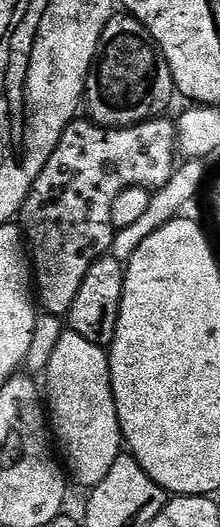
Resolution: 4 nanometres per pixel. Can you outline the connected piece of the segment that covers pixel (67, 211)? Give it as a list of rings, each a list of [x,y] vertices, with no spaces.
[[[78,117],[64,129],[20,212],[22,238],[32,260],[36,303],[43,312],[59,317],[69,313],[72,301],[76,301],[76,293],[80,293],[80,285],[84,285],[84,277],[88,277],[88,269],[92,269],[97,259],[111,254],[116,234],[112,205],[116,205],[116,197],[129,187],[160,188],[173,177],[176,170],[174,158],[180,155],[178,124],[173,118],[166,118],[170,117],[149,119],[131,127],[101,127],[89,118]]]

